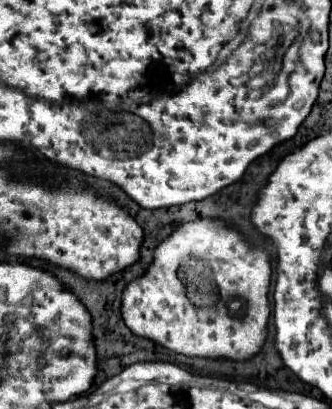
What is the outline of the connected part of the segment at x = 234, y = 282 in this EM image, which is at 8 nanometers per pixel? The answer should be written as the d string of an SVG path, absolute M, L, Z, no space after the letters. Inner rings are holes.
M194 220L178 226L162 244L158 244L158 248L154 250L154 262L146 270L146 274L126 286L122 294L122 316L126 326L136 336L150 338L168 350L186 356L246 360L258 354L266 340L266 322L270 316L268 308L270 274L272 268L266 250L250 248L236 230L228 228L220 220ZM240 286L246 286L246 304L248 304L246 318L242 320L238 320L228 312L228 300L236 294L242 294Z

